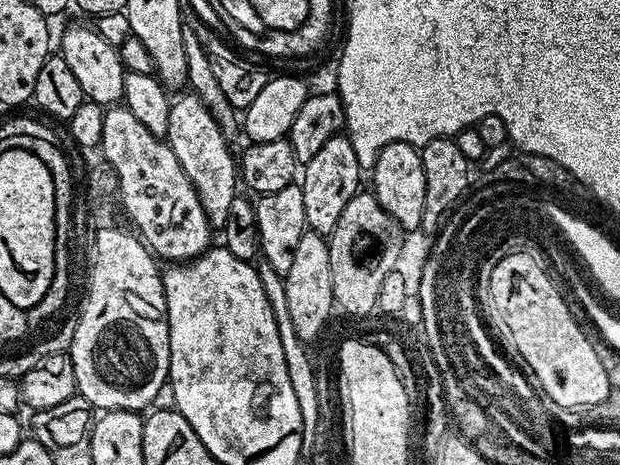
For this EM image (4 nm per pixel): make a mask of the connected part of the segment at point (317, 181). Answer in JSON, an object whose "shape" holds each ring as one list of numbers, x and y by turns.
{"shape":[[337,133,325,140,325,144,321,144,317,156,313,156,313,160,309,160,301,170,308,230,314,234,331,235,333,228,337,228,337,220,341,220,341,212,345,212,345,204,349,204,349,200,360,193,359,177,361,171,357,164,357,152,350,138]]}

